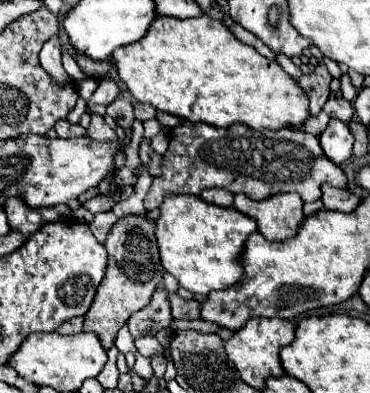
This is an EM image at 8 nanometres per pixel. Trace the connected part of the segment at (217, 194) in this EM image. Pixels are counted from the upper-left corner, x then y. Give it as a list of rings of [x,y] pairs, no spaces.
[[[203,189],[199,197],[207,203],[221,205],[221,207],[233,207],[233,193],[227,193],[227,189]]]

